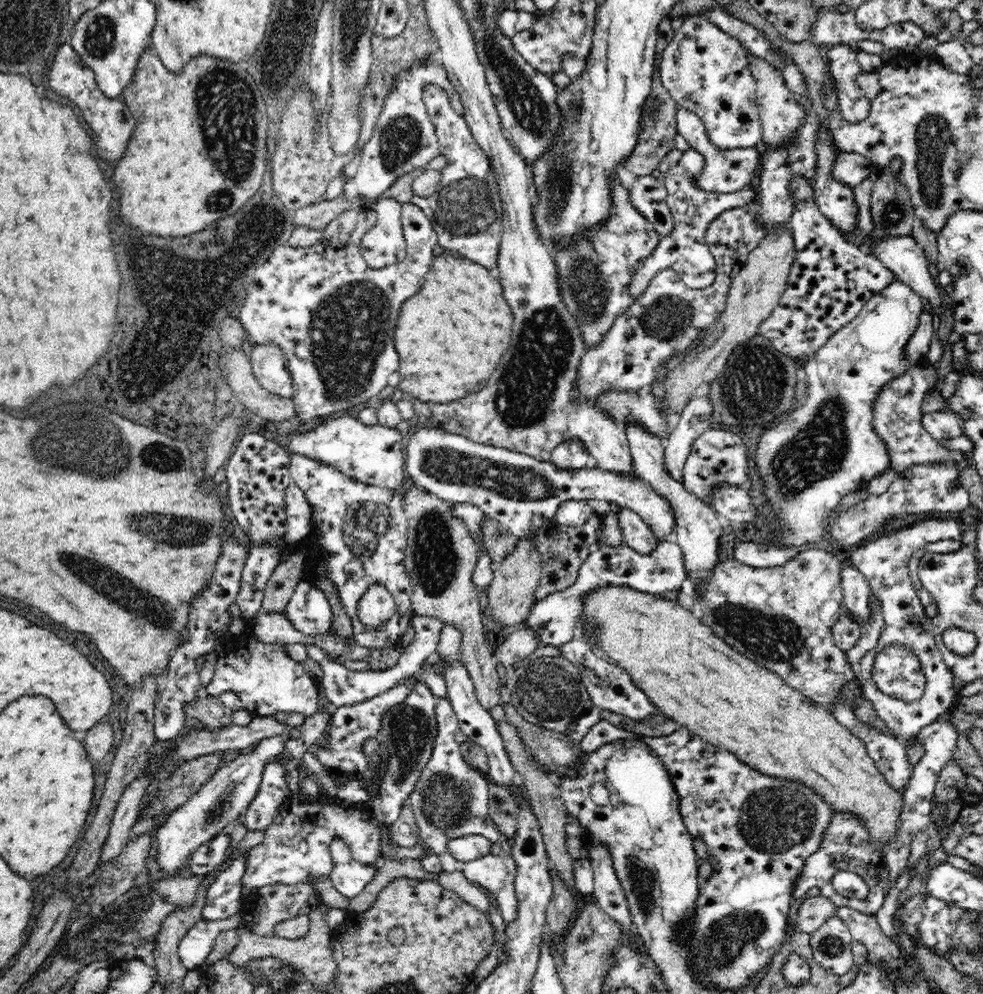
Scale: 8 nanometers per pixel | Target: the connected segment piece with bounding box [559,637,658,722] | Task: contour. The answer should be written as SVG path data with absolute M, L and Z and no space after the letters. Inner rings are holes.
M574 637L572 642L567 642L559 649L562 653L561 657L569 660L578 669L579 678L587 690L587 696L589 696L591 704L597 706L598 709L622 714L637 722L648 720L658 710L650 702L648 695L634 685L630 679L630 673L624 667L608 661L595 650L586 650L586 640L578 642L578 637Z

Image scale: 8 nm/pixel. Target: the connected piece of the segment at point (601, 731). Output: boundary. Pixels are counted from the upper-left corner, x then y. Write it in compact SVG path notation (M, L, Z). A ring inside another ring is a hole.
M604 719L598 720L590 730L588 734L582 738L579 742L581 750L581 757L579 760L584 760L586 756L592 754L595 750L598 750L603 744L614 742L615 740L640 740L639 735L626 731L625 729L618 728L614 724L609 723Z

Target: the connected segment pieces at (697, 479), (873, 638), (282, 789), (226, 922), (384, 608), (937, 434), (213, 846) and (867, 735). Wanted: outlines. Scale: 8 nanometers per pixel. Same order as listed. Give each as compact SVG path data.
M716 428L706 430L704 434L698 435L698 438L694 439L692 450L682 467L681 484L687 492L702 500L704 505L710 506L713 502L713 493L716 486L742 486L742 484L752 482L748 460L750 460L748 448L738 434L734 434L730 430L728 432L726 430L716 430Z
M872 593L869 596L869 619L860 626L860 638L856 642L855 648L846 652L846 657L850 660L850 665L856 666L859 660L870 650L876 648L880 633L884 626L884 617L880 609L880 599Z
M278 759L270 760L263 768L260 788L242 816L247 830L266 830L288 794L288 773L284 765Z
M238 913L226 919L198 921L180 940L177 950L179 961L187 970L201 968L213 950L216 937L224 930L236 931L243 924L241 916Z
M372 584L358 602L358 617L368 629L379 629L394 614L396 604L382 584Z
M953 410L930 412L921 416L922 427L936 441L953 440L965 434L964 419Z
M220 832L206 844L202 844L194 851L188 868L195 876L204 876L214 867L222 864L231 843L230 834Z
M839 701L837 705L830 706L829 710L838 721L866 743L868 754L878 770L885 776L886 781L903 794L913 767L908 763L905 742L894 735L887 736L881 730L867 726L865 722L858 721L853 716L853 708L853 705L846 705L845 701Z

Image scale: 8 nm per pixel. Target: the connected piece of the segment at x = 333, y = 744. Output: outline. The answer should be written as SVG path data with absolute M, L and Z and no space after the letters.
M413 675L408 679L400 682L394 688L380 693L374 698L369 698L364 702L359 702L351 705L339 706L332 717L329 735L327 736L327 745L320 745L316 742L310 745L308 752L311 752L321 763L325 772L332 776L336 786L340 787L346 784L348 780L360 780L360 776L366 772L368 768L368 759L364 752L361 752L361 747L364 740L378 736L381 729L381 720L383 714L392 706L400 704L406 695L413 691L411 688L415 682L424 683L417 675Z

